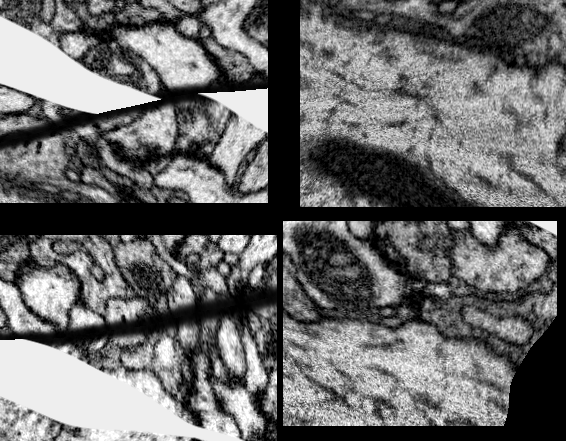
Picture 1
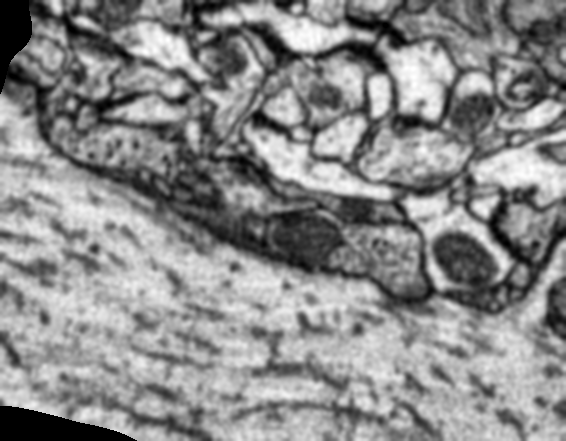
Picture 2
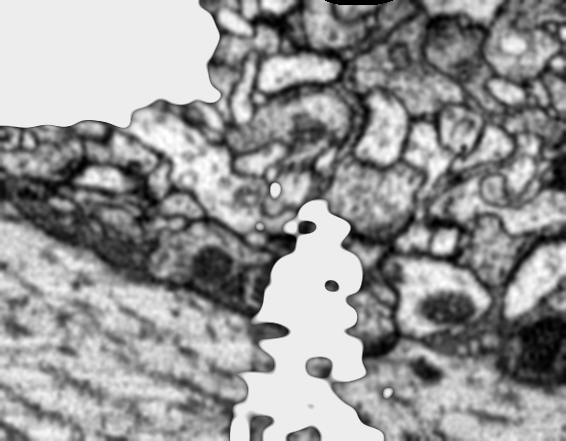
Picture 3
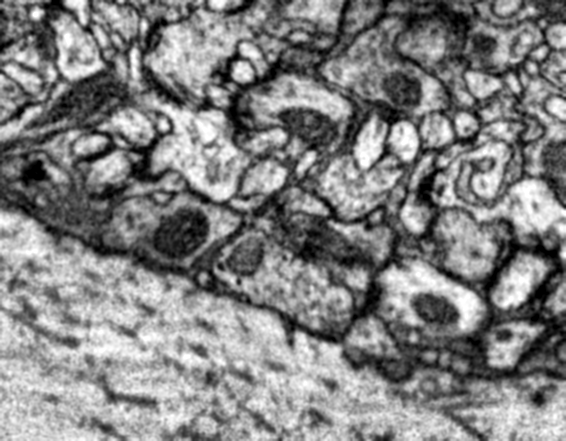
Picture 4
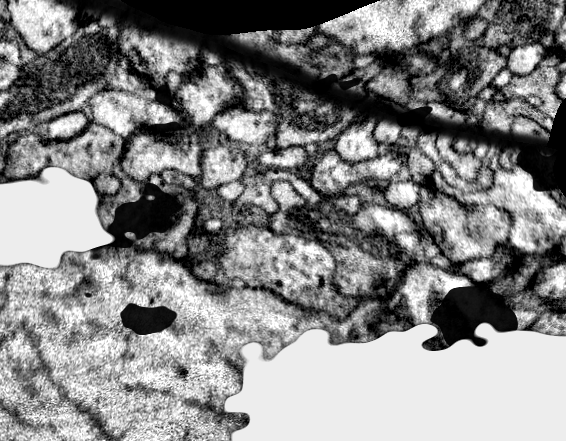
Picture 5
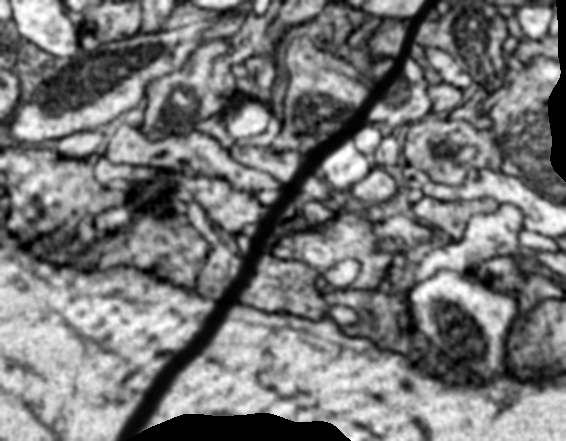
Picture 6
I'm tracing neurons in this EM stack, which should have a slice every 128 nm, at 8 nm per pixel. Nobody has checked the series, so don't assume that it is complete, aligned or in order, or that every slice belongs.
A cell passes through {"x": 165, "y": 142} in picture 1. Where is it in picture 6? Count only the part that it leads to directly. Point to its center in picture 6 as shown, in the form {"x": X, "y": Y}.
{"x": 286, "y": 169}

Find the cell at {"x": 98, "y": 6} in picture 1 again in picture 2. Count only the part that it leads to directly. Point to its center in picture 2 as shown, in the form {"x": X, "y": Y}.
{"x": 122, "y": 1}

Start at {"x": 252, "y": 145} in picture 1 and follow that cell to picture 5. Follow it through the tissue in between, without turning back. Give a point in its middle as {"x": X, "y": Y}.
{"x": 219, "y": 166}

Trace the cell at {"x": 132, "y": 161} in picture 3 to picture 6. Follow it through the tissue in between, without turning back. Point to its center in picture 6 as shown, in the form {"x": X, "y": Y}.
{"x": 200, "y": 154}

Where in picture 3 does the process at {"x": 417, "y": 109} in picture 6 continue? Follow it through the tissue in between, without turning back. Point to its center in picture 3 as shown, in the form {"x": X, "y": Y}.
{"x": 423, "y": 90}

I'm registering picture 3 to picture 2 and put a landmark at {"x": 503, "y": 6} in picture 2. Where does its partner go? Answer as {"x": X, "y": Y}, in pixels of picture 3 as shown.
{"x": 433, "y": 40}

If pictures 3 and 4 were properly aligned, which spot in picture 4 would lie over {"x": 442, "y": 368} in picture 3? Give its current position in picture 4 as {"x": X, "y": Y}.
{"x": 410, "y": 361}

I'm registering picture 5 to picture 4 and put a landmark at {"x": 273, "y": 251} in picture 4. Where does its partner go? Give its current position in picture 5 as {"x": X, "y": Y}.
{"x": 268, "y": 229}

